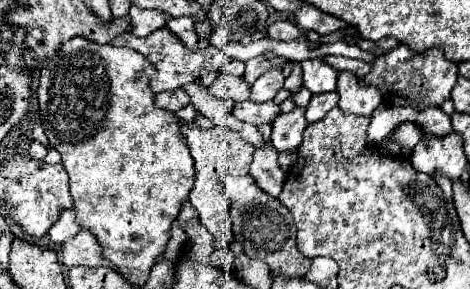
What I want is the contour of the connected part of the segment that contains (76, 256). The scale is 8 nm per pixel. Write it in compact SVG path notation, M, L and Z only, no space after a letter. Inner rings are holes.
M81 229L75 237L71 237L69 241L63 243L61 259L63 259L63 265L67 265L67 267L87 265L87 267L109 267L109 269L115 269L115 265L111 265L103 257L103 249L97 243L95 235L85 231L85 229Z

